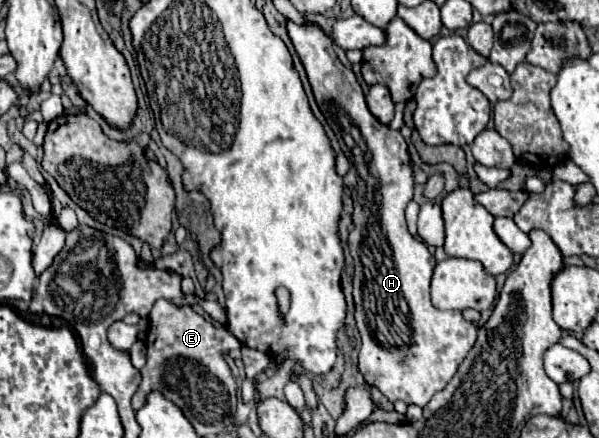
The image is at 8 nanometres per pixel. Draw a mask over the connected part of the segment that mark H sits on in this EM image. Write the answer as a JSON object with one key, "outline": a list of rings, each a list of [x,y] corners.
{"outline":[[[287,20],[287,34],[295,46],[295,52],[307,72],[307,80],[311,84],[315,102],[323,112],[327,124],[335,132],[343,154],[347,156],[351,170],[347,172],[345,186],[351,188],[355,210],[353,224],[355,228],[349,234],[349,250],[353,256],[355,276],[353,276],[353,298],[355,298],[355,320],[361,332],[363,344],[359,352],[359,370],[367,384],[375,386],[389,402],[403,400],[405,404],[425,406],[433,394],[443,390],[453,378],[457,366],[469,354],[477,338],[477,326],[467,322],[461,310],[437,310],[429,298],[429,282],[435,266],[435,258],[429,254],[427,246],[409,234],[405,224],[405,206],[413,200],[413,172],[411,158],[407,152],[407,142],[397,130],[383,126],[373,118],[365,104],[363,90],[353,74],[353,70],[345,68],[335,50],[333,40],[321,30],[317,22],[305,20],[305,24],[295,24]]]}

